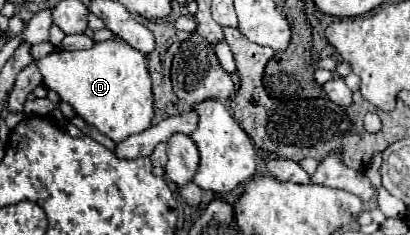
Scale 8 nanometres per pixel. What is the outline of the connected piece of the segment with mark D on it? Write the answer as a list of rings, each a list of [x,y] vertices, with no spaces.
[[[121,38],[95,42],[89,50],[53,50],[35,62],[43,76],[43,86],[55,90],[63,102],[69,102],[77,116],[95,126],[115,144],[131,134],[151,126],[153,92],[147,58]]]

